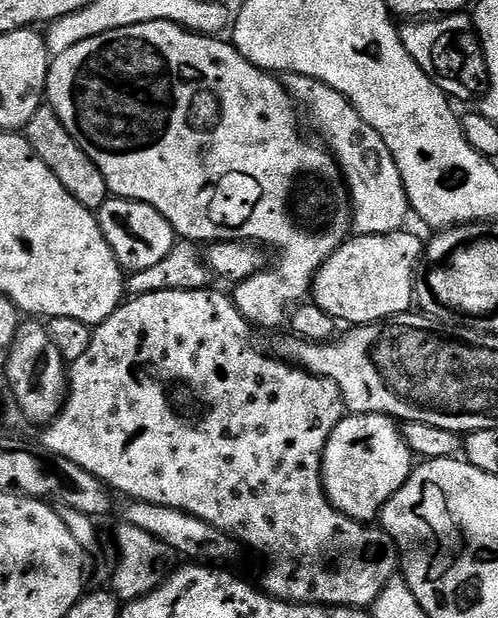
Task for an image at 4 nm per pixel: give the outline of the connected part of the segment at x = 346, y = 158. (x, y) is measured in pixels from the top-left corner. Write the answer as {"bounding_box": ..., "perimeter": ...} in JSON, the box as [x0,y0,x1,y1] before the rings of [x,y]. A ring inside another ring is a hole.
{"bounding_box":[283,74,411,236],"perimeter":[[[292,74],[286,75],[283,83],[289,91],[289,95],[303,109],[304,115],[305,112],[309,115],[314,130],[322,136],[320,139],[336,156],[337,162],[341,166],[341,174],[349,189],[352,231],[359,236],[386,236],[392,232],[402,231],[406,227],[405,219],[411,216],[411,209],[403,186],[403,178],[399,174],[399,166],[395,166],[395,158],[391,154],[391,150],[387,150],[387,142],[383,142],[383,138],[379,138],[379,134],[375,130],[371,130],[371,126],[367,126],[367,122],[363,122],[360,114],[353,109],[351,101],[343,94],[336,92],[331,86],[310,76]]]}

